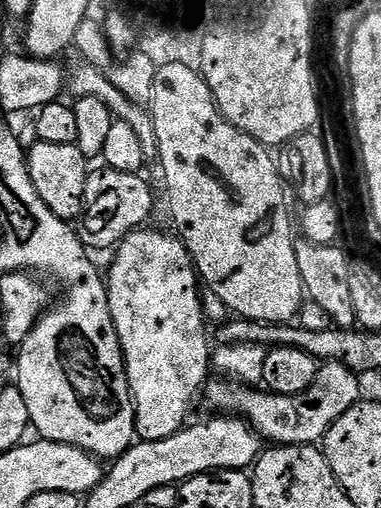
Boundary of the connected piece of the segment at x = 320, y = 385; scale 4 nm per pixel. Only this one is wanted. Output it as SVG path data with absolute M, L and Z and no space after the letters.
M329 361L320 365L314 383L310 383L310 387L305 393L278 397L256 387L245 387L242 384L233 383L228 379L217 379L218 381L212 379L206 386L206 397L208 393L208 405L212 411L220 415L235 415L247 421L265 442L271 443L273 446L316 445L323 442L330 427L334 423L338 423L338 419L342 419L342 415L346 415L346 411L350 411L350 407L354 407L361 401L360 381L356 377L359 377L357 370L346 368L341 361Z

